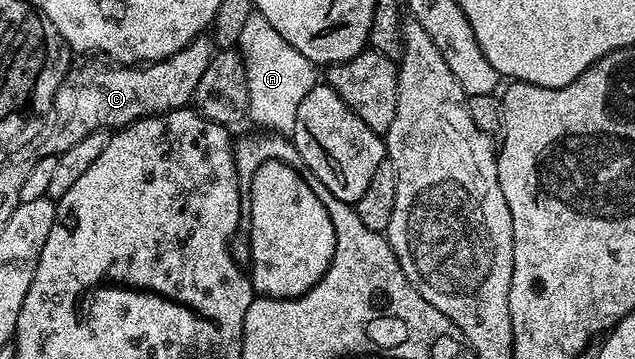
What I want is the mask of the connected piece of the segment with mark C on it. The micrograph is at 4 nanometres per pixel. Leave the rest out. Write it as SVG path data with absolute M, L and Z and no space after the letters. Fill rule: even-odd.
M202 34L166 60L154 60L140 66L97 64L87 69L78 78L77 84L72 84L72 79L66 78L53 99L50 146L60 149L70 141L87 138L87 134L92 132L126 128L143 116L162 116L164 112L186 107L193 100L195 86L199 86L199 78L203 78L214 55L212 39Z

